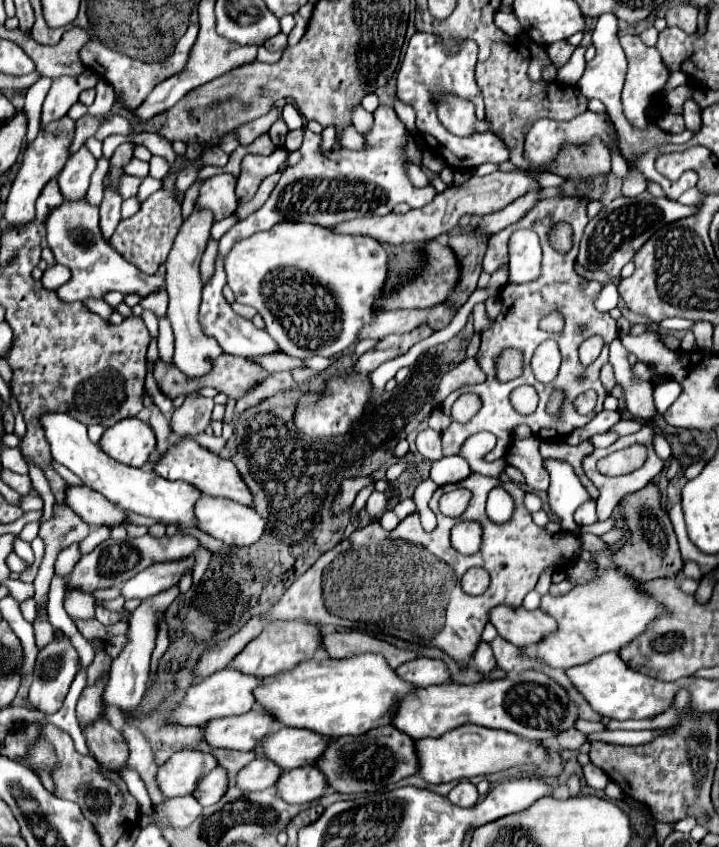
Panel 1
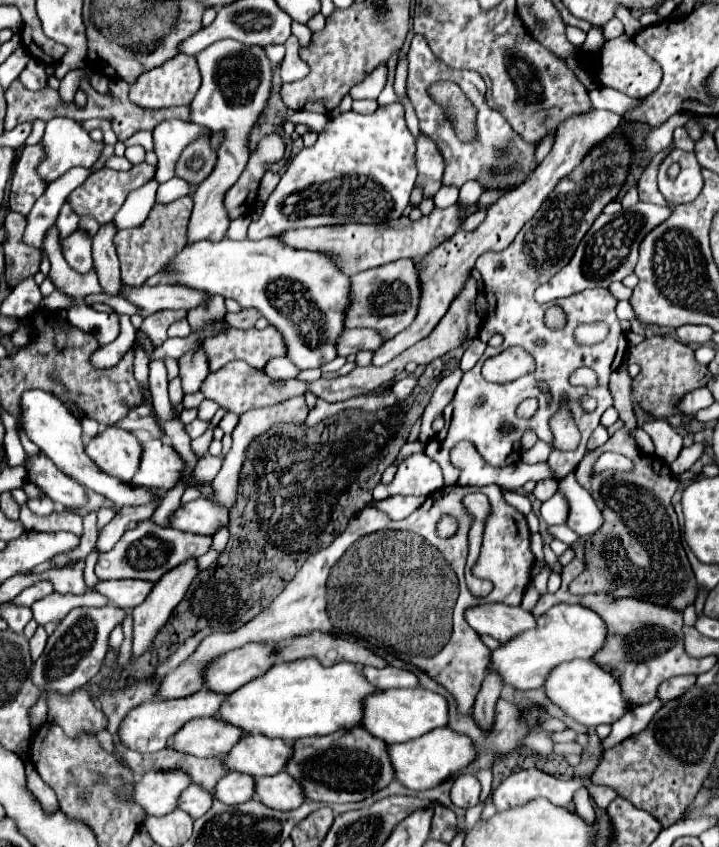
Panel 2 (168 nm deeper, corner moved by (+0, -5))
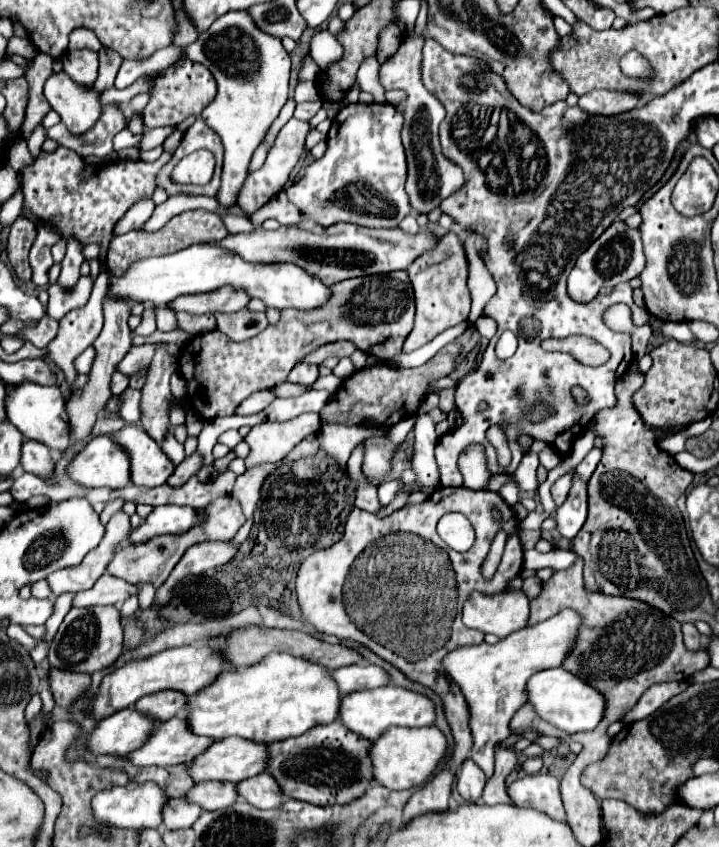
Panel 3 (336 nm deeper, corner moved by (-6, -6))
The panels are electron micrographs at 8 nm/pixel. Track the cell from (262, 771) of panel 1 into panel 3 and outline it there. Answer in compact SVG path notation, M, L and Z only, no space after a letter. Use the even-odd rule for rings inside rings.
M203 781L197 783L191 793L185 795L189 801L197 801L205 811L225 809L237 801L237 783L229 781Z

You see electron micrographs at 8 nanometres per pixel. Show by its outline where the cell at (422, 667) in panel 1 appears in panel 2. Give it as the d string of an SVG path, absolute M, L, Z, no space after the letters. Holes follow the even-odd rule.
M385 666L385 668L363 668L361 674L369 680L369 684L373 684L379 690L389 690L389 688L415 688L417 684L417 676L411 674L409 670L399 670L393 666Z

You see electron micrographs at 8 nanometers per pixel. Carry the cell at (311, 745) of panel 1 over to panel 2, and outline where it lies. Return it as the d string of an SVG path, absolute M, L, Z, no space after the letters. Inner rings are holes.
M247 734L221 758L221 762L229 772L243 772L253 778L261 778L281 772L289 756L291 746L283 740Z

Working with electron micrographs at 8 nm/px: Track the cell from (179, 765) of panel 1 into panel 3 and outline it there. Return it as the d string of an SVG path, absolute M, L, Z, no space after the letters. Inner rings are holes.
M131 781L125 787L113 785L109 789L101 789L93 797L93 813L95 813L95 819L101 821L101 825L115 825L125 829L147 829L147 827L157 829L163 823L163 807L167 801L169 801L167 793L157 783Z

